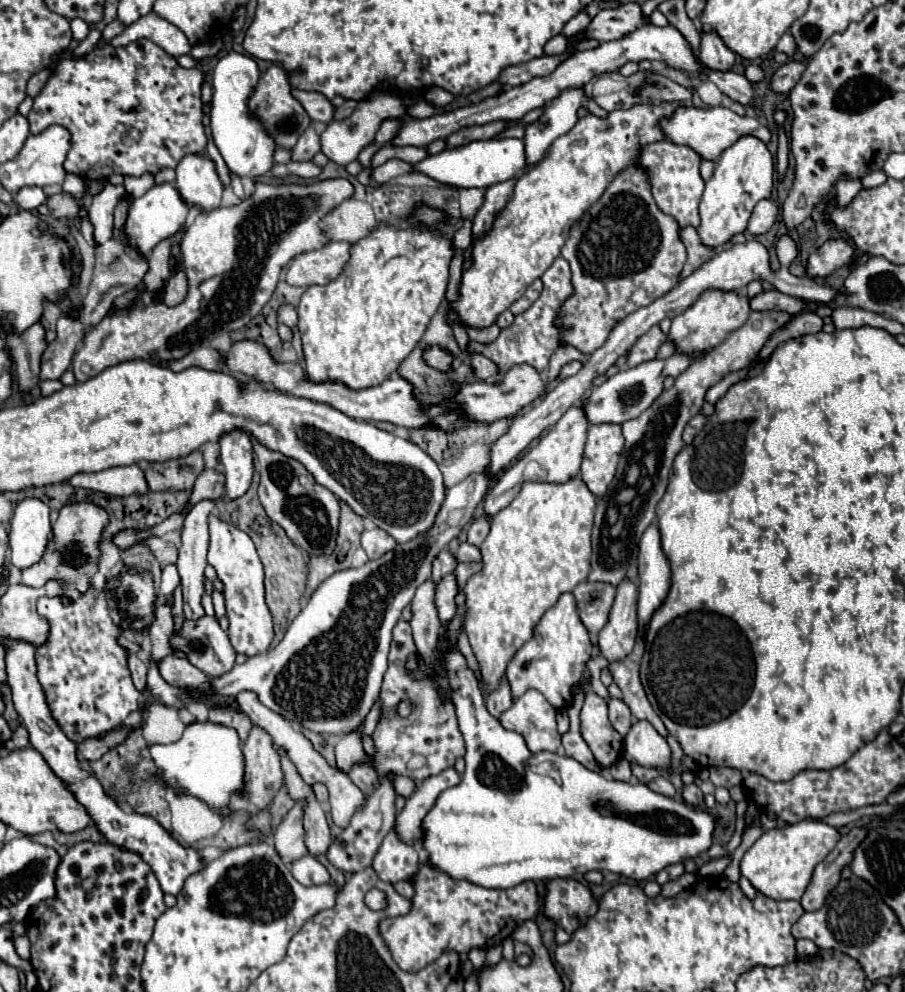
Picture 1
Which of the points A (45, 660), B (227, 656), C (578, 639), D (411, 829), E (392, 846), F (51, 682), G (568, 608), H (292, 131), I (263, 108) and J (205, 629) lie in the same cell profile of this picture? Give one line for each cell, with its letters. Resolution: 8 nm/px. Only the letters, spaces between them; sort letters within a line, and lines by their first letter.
A F
B J
C G
D
E
H I

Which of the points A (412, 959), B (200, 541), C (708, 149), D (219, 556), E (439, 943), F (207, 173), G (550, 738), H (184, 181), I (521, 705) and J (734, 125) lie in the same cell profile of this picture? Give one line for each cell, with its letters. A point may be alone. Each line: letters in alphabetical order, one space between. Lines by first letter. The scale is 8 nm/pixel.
A E
B
C J
D
F H
G I

